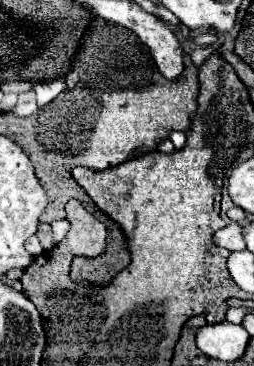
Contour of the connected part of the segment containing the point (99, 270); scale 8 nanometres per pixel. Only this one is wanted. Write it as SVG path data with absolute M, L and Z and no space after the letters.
M100 214L100 220L108 226L108 254L100 258L74 258L70 278L78 284L108 284L130 262L126 238L116 222Z

